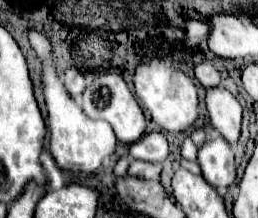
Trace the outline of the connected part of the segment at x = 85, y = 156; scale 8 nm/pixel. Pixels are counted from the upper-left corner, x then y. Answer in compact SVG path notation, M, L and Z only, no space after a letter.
M31 31L29 41L31 41L31 47L35 49L37 57L45 65L45 69L43 69L45 89L43 91L45 91L45 101L47 101L47 111L49 111L49 135L51 135L49 151L61 169L75 171L75 173L95 173L103 165L103 161L115 153L115 149L117 149L115 133L107 125L107 121L89 119L83 113L83 109L67 95L67 91L63 87L63 79L51 67L51 47L49 47L47 37L37 31Z

